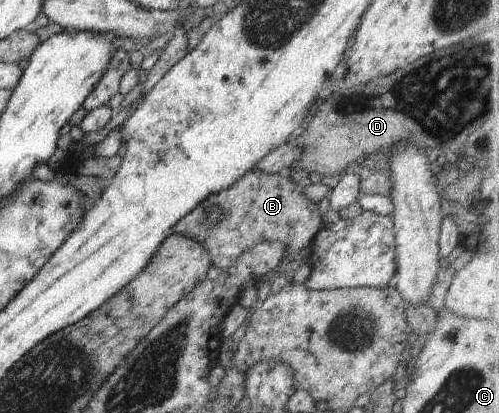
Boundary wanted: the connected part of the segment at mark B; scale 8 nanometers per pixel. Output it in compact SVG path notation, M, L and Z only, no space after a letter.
M253 169L249 173L245 173L237 183L233 183L233 187L207 197L201 205L197 205L191 213L169 229L169 234L185 235L204 245L205 249L209 251L212 265L219 270L231 267L231 264L239 259L243 251L263 242L279 241L279 243L283 243L285 258L289 257L293 253L309 247L311 239L323 226L317 205L303 195L303 189L304 187L293 182L288 174L261 173L259 169Z

